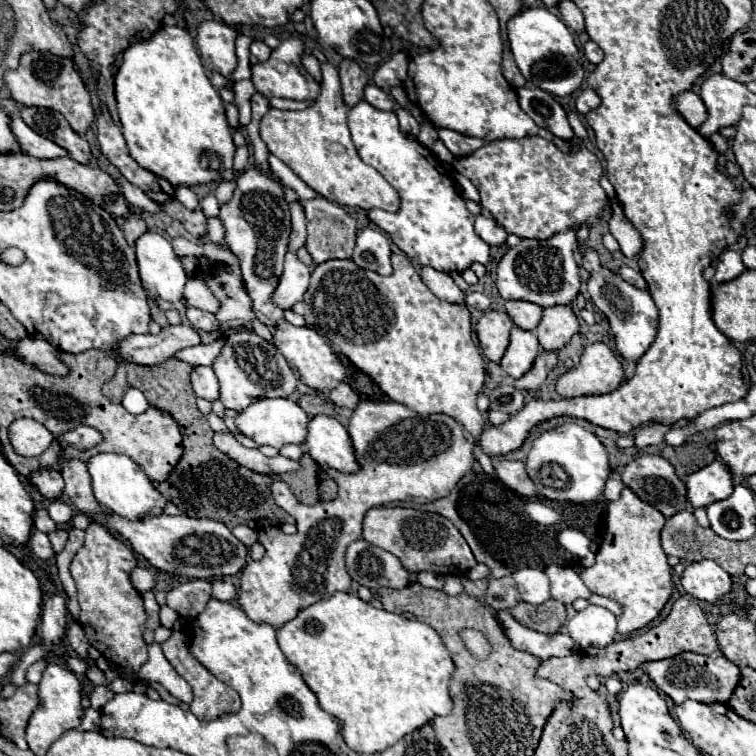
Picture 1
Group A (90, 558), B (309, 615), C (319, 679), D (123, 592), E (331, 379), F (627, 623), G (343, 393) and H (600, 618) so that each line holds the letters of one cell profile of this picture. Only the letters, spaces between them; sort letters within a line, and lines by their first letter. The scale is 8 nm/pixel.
A D
B C
E
F
G
H

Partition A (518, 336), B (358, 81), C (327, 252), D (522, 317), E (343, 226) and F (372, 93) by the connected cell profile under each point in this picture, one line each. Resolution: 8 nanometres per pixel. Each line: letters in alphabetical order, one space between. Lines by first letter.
A
B
C E
D
F

